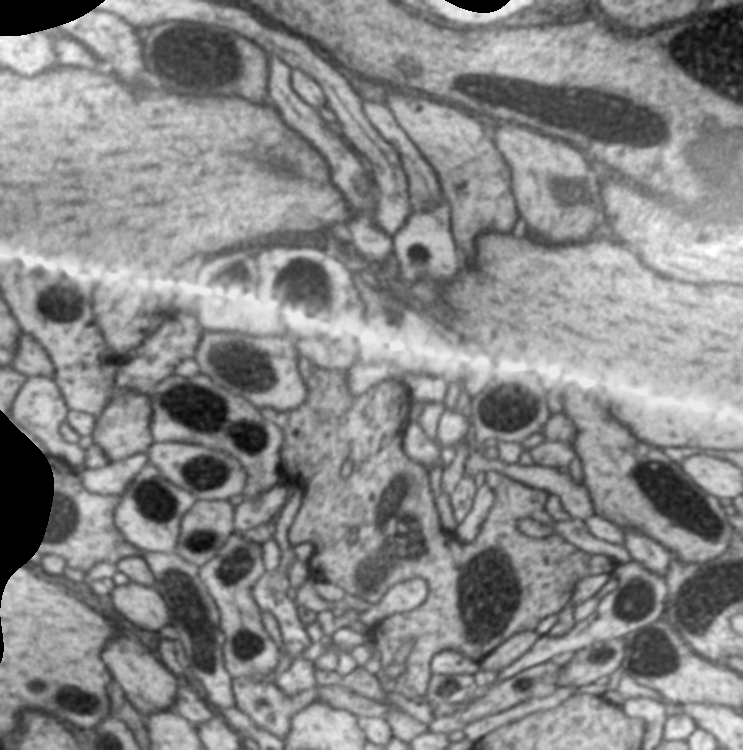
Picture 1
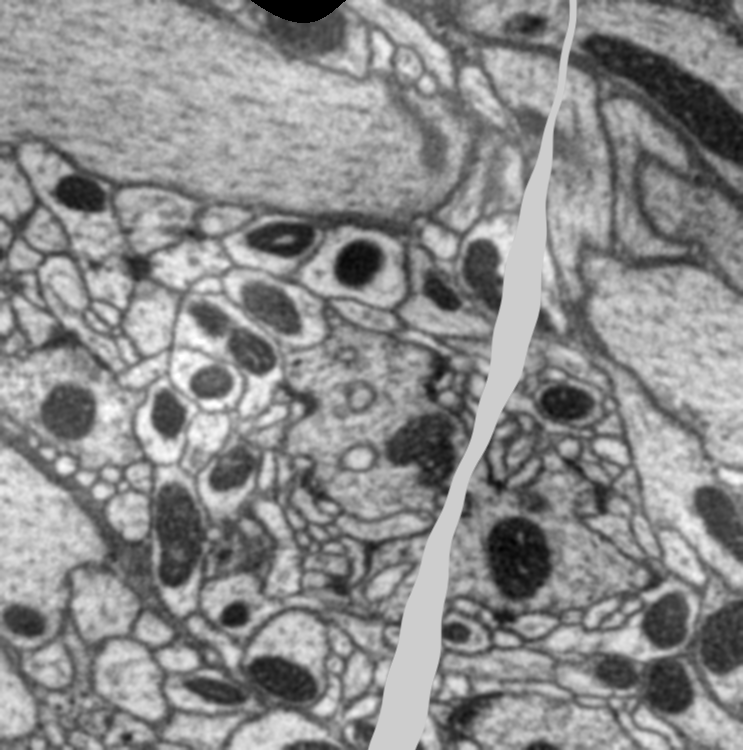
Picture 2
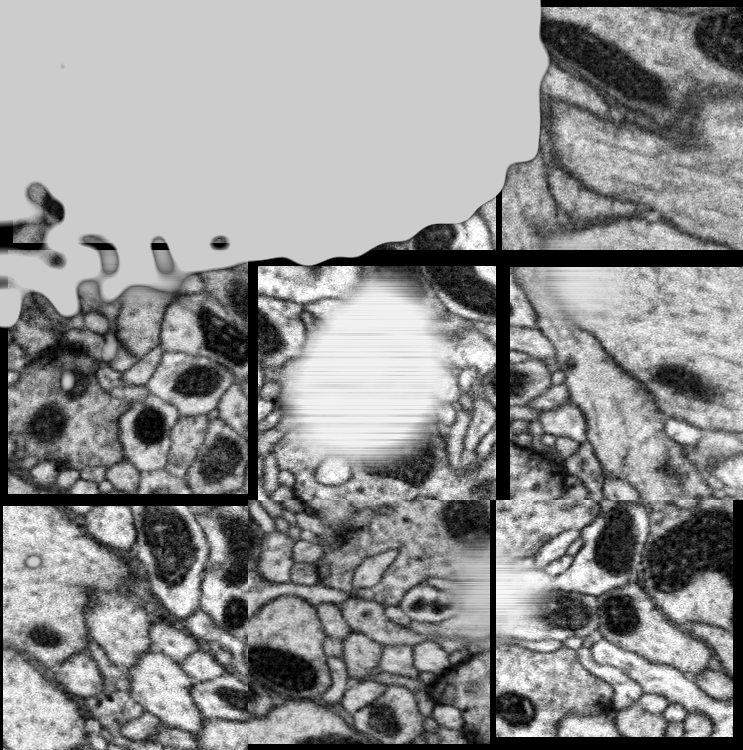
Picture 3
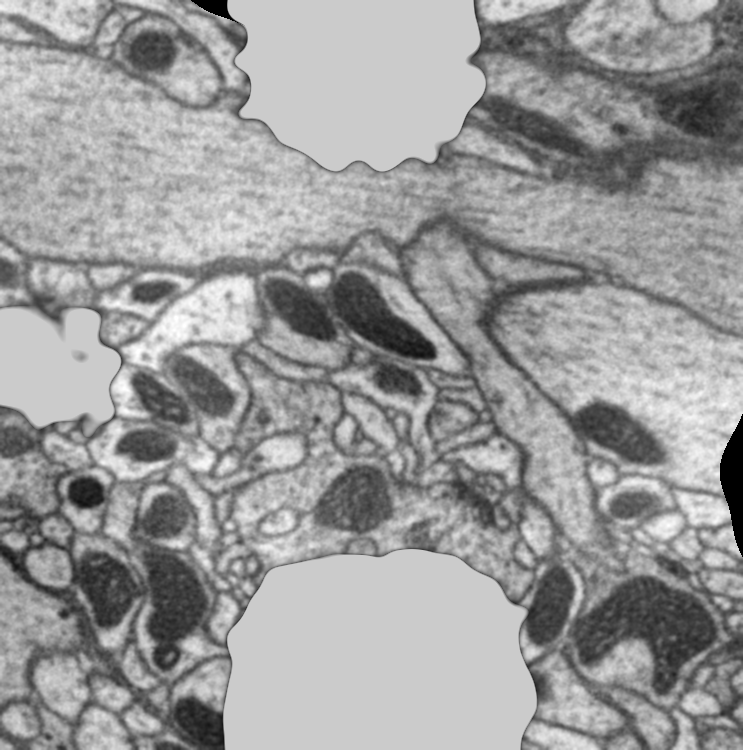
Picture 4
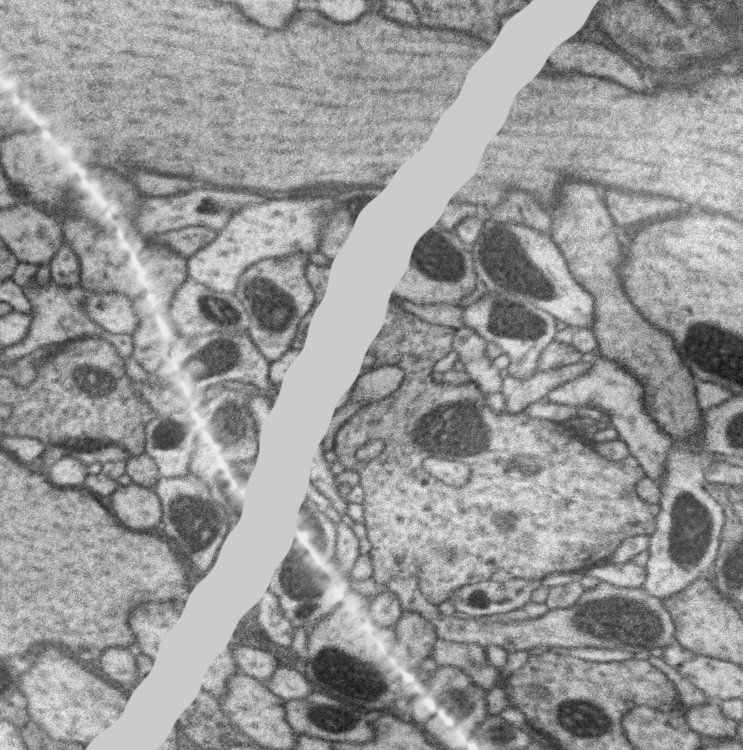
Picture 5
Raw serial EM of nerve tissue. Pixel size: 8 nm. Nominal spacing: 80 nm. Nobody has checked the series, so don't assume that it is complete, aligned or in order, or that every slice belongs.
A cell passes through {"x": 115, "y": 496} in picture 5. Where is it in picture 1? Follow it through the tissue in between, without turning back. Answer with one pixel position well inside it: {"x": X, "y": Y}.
{"x": 142, "y": 606}

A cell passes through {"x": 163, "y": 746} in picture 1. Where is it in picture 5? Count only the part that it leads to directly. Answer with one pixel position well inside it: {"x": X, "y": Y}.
{"x": 260, "y": 715}

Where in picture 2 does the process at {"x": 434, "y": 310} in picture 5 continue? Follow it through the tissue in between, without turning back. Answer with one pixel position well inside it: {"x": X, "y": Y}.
{"x": 386, "y": 322}

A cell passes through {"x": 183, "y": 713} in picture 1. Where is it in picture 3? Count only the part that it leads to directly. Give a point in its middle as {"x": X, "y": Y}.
{"x": 177, "y": 645}

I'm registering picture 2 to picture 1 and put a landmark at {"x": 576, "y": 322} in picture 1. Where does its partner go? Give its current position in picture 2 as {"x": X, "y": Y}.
{"x": 663, "y": 340}

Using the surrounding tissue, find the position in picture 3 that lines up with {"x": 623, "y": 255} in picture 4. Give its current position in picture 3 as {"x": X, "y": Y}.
{"x": 668, "y": 195}

